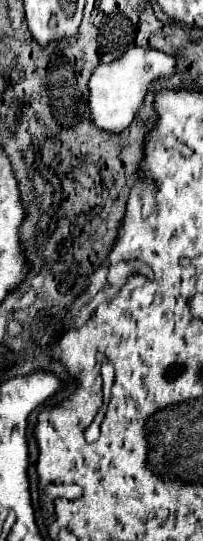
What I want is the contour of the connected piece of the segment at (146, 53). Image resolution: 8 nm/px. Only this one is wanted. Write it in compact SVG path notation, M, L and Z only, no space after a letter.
M134 47L128 49L120 59L98 65L94 75L90 77L90 115L92 121L110 133L124 131L136 117L138 109L144 103L146 93L152 89L154 81L160 77L170 77L176 73L176 59L152 47Z

